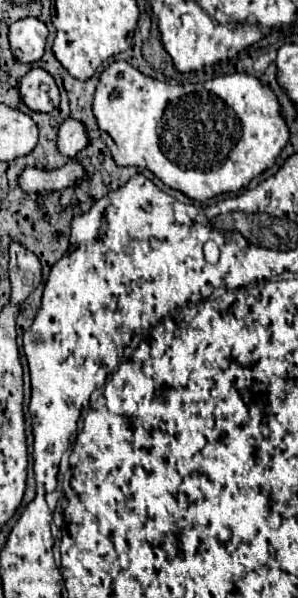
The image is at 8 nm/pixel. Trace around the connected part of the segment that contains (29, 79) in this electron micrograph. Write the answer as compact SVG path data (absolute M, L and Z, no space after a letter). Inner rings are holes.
M33 67L23 79L21 79L21 99L31 111L49 113L59 105L59 91L53 81L53 77L41 69ZM41 85L47 85L47 89L41 89Z

